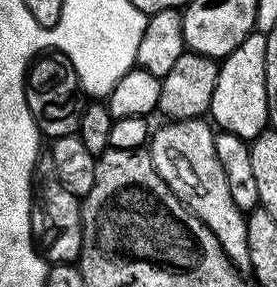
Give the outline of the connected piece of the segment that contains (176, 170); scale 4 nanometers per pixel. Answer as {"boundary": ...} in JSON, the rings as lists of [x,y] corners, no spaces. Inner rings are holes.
{"boundary":[[[202,119],[193,121],[167,120],[153,130],[148,141],[148,152],[154,169],[164,183],[199,217],[212,231],[226,252],[233,266],[239,270],[249,270],[248,231],[246,230],[247,214],[236,207],[232,191],[228,191],[228,179],[224,179],[224,167],[216,159],[215,130]]]}

